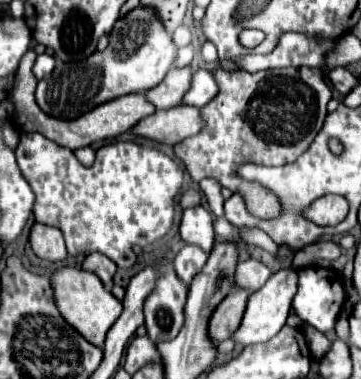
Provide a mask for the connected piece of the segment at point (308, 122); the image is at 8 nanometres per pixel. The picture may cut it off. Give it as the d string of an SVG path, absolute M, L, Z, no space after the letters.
M286 67L258 73L214 69L212 75L218 85L218 95L200 109L204 121L200 133L174 145L174 155L184 163L196 183L212 177L220 181L222 187L234 191L236 171L242 163L256 161L268 167L286 165L302 155L322 129L326 103L332 93L318 67Z

